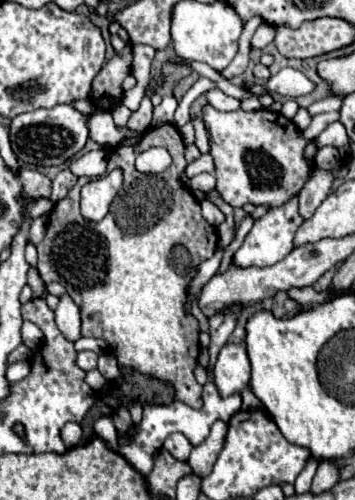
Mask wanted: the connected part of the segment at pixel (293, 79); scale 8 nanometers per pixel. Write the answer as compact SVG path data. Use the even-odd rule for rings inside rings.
M282 68L276 76L270 76L266 86L246 86L246 90L254 92L254 94L278 92L288 98L298 98L304 94L310 94L310 92L314 92L314 88L316 88L316 84L312 80L308 80L300 70L294 70L294 68Z

